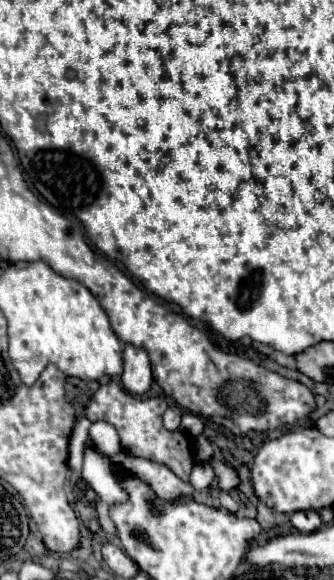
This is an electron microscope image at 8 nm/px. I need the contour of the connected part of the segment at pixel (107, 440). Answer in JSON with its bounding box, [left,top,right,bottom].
[90,421,120,457]

